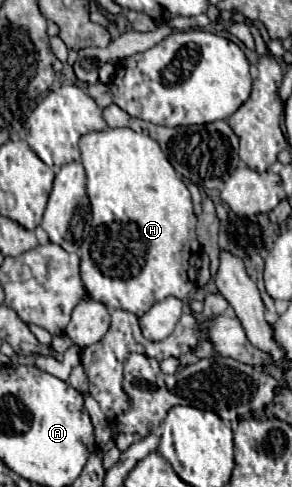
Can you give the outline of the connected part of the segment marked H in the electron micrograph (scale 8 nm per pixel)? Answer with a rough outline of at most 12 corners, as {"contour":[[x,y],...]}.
{"contour":[[133,129],[79,141],[87,295],[187,299],[191,193]]}

